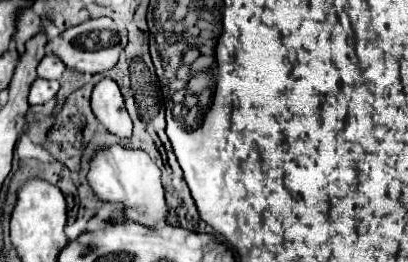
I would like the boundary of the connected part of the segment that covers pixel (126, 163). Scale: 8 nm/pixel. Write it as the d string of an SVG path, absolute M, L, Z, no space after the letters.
M119 144L99 150L87 178L99 200L125 206L125 218L135 220L139 224L165 222L167 204L165 204L163 186L161 186L161 172L145 152L133 150L129 146L119 146Z

